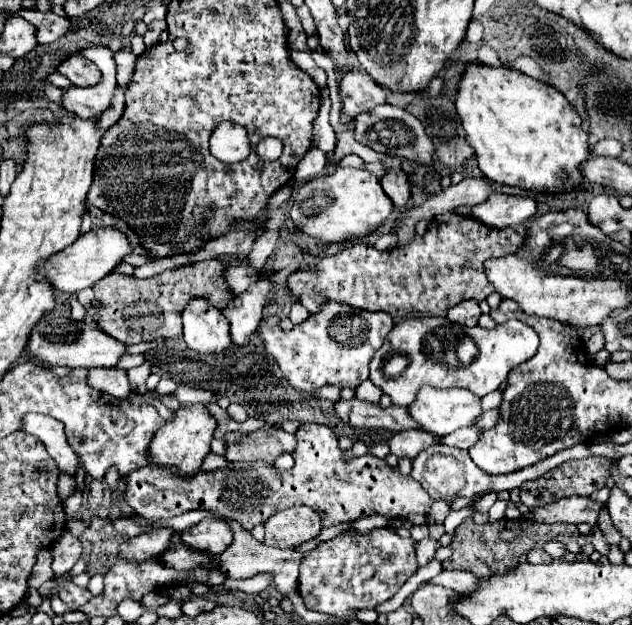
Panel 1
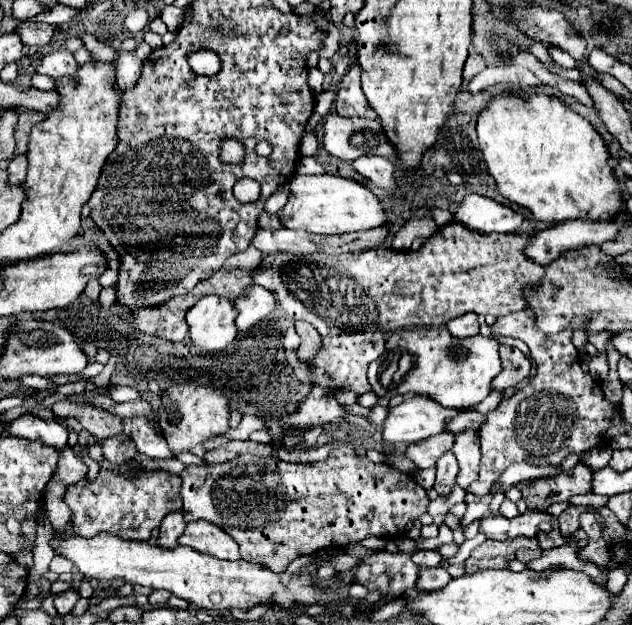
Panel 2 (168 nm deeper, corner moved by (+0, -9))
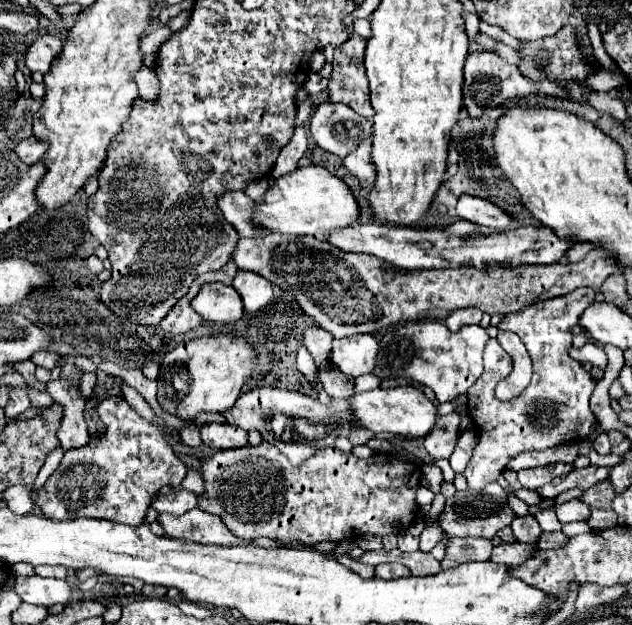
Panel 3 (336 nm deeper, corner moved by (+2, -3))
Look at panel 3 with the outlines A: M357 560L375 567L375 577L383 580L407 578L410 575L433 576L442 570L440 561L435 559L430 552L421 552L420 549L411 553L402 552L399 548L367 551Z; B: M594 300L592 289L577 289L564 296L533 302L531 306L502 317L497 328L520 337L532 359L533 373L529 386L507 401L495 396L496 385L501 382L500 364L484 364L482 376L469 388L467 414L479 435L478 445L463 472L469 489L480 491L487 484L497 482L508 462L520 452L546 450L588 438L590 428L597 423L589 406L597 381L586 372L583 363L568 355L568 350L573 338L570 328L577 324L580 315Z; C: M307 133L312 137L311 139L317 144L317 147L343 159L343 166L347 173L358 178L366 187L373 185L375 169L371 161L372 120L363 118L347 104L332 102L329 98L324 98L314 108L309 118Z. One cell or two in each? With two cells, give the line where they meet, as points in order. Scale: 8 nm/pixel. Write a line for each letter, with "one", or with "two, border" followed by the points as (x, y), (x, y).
A: two, border (374, 566), (384, 562), (396, 562), (402, 564), (411, 574)
B: one
C: two, border (371, 136), (367, 136), (342, 158)

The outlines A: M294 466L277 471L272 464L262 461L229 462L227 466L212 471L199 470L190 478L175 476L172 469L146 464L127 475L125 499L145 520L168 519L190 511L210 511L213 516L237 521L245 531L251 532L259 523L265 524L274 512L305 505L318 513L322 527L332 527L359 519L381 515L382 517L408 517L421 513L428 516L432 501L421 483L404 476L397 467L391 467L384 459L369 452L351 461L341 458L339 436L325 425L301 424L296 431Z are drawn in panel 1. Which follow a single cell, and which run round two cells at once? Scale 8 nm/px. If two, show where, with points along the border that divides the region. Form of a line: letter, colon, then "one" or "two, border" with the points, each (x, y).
A: one

